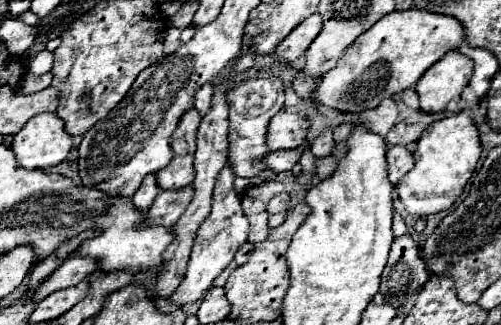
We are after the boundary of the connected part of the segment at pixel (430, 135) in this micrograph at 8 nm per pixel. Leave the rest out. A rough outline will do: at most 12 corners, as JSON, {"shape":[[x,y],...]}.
{"shape":[[471,111],[431,123],[397,185],[417,217],[447,211],[483,147]]}

